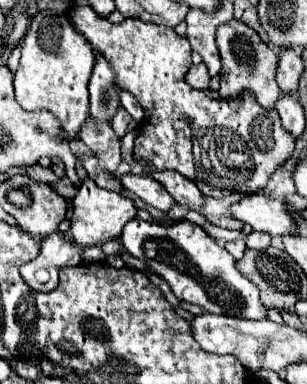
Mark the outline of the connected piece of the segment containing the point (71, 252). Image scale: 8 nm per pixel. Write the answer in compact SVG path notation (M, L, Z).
M51 233L43 239L39 257L21 267L21 275L35 291L53 291L59 285L59 269L81 261L83 247L69 243L61 233Z

